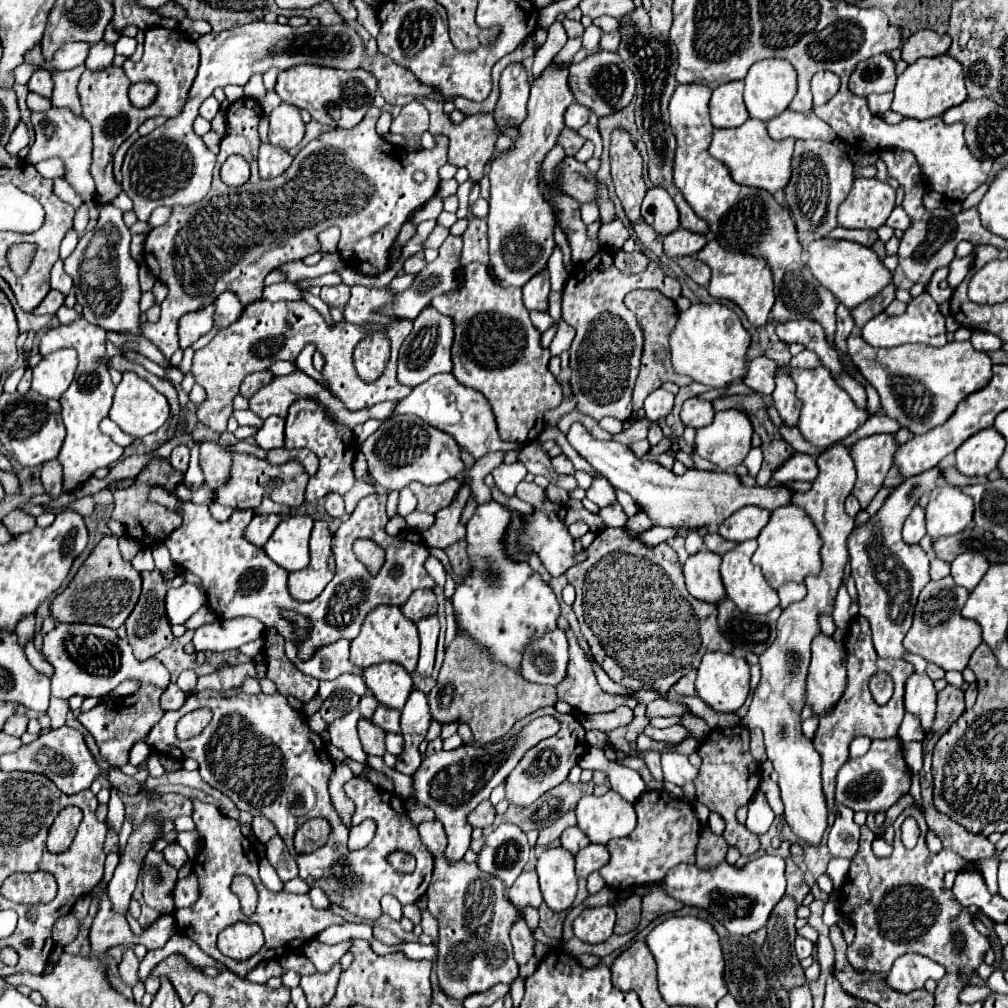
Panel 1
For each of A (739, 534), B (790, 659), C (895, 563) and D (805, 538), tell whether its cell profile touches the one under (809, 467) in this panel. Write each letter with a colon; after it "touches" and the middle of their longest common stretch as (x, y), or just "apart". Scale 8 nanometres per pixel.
A: apart
B: touches (817, 469)
C: apart
D: apart

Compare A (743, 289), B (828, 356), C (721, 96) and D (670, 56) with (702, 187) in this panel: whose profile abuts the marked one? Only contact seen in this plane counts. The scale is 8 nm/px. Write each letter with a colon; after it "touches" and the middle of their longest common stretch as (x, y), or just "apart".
A: touches (755, 256)
B: touches (814, 321)
C: touches (709, 110)
D: touches (673, 165)

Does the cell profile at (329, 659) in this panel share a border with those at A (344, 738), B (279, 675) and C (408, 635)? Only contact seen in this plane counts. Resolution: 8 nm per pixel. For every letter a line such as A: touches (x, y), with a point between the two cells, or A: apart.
A: apart
B: touches (295, 665)
C: touches (350, 658)

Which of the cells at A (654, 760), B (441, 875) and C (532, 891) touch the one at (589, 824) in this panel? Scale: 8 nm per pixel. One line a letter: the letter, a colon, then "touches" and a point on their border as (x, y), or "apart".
A: apart
B: apart
C: apart

